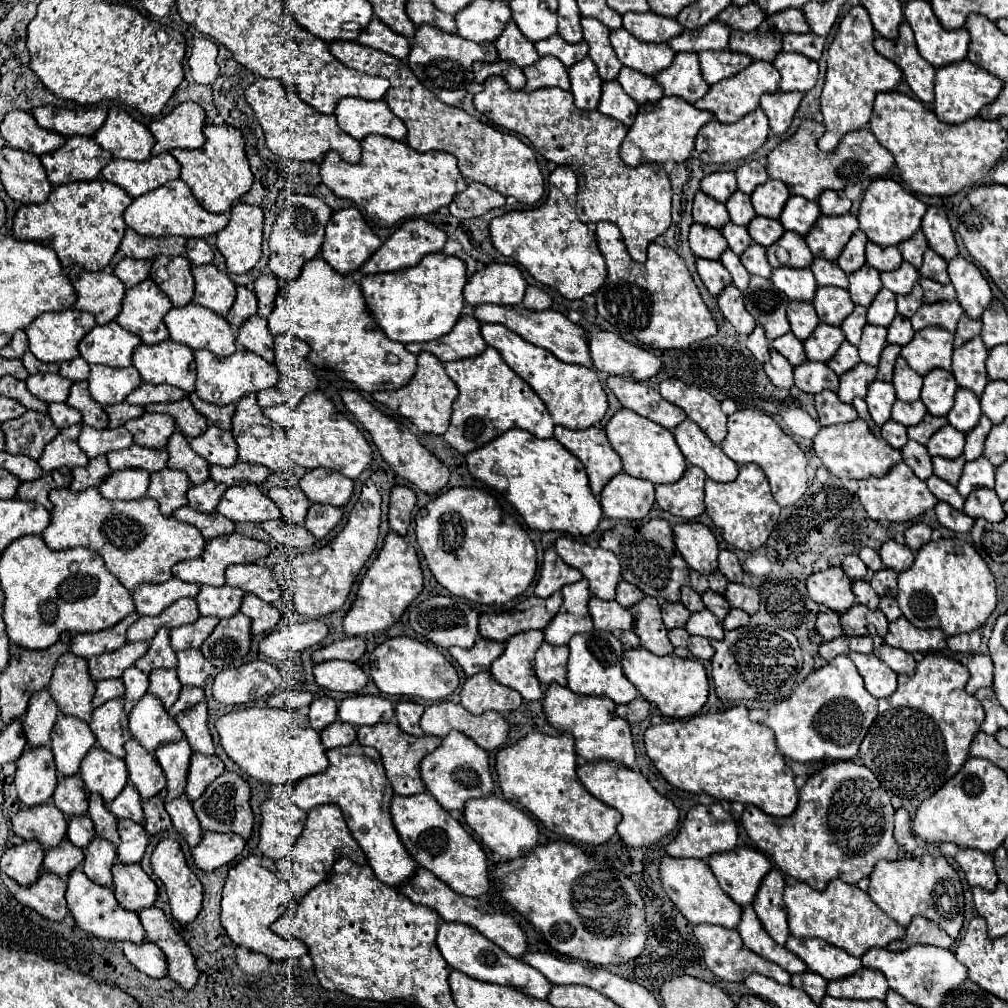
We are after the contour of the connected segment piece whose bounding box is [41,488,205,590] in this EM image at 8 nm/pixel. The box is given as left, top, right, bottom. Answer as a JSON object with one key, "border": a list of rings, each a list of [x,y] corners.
{"border":[[[57,488],[49,492],[53,504],[51,524],[43,530],[41,538],[51,550],[85,546],[103,556],[107,570],[125,584],[127,590],[143,582],[165,582],[171,578],[171,568],[189,558],[197,558],[203,552],[205,540],[191,524],[181,522],[173,516],[163,516],[157,502],[151,498],[141,500],[107,500],[97,488],[83,492],[71,492]]]}

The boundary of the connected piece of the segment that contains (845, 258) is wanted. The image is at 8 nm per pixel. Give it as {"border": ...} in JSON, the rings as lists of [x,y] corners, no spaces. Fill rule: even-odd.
{"border":[[[857,230],[837,258],[837,264],[845,274],[851,274],[865,264],[865,244],[867,244],[865,234]]]}

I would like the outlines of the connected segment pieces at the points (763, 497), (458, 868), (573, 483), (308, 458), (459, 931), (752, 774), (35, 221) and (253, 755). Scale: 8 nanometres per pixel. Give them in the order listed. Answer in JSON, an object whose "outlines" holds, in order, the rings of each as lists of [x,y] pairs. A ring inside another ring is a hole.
{"outlines":[[[[743,464],[735,482],[721,484],[715,480],[705,482],[705,508],[719,534],[735,548],[753,552],[761,548],[779,518],[779,504],[773,500],[767,476],[757,464]]],[[[429,792],[413,796],[395,794],[391,800],[391,818],[403,846],[409,850],[415,862],[431,870],[441,882],[445,882],[457,894],[481,896],[489,890],[485,852],[467,834],[467,830],[455,818],[451,818],[447,810],[441,808],[441,804]]],[[[513,428],[493,442],[469,452],[465,459],[473,478],[497,492],[509,490],[509,502],[531,530],[561,530],[573,536],[589,536],[603,516],[601,504],[589,488],[585,468],[555,438],[537,440],[527,430]]],[[[319,390],[313,394],[307,394],[297,406],[269,406],[263,410],[265,416],[279,424],[285,430],[285,436],[289,440],[289,456],[299,466],[311,468],[329,468],[337,470],[343,476],[355,480],[371,462],[371,446],[365,440],[363,432],[345,418],[335,404]]],[[[443,922],[437,932],[437,948],[451,968],[455,968],[475,980],[493,982],[493,984],[507,984],[507,986],[517,988],[519,992],[525,992],[525,994],[529,994],[533,998],[541,998],[541,1000],[545,1000],[551,990],[551,982],[545,980],[543,974],[539,974],[529,964],[505,954],[499,946],[489,942],[483,934],[479,934],[471,926],[465,926],[459,922]]],[[[743,704],[723,712],[649,726],[645,750],[655,768],[675,788],[693,794],[705,792],[716,801],[755,804],[771,816],[791,816],[797,808],[795,776],[785,758],[779,756],[775,734],[765,724],[751,722]]],[[[97,178],[91,182],[67,182],[67,184],[55,186],[45,204],[21,206],[13,220],[13,236],[17,240],[33,240],[39,244],[47,244],[49,248],[53,248],[57,252],[63,268],[77,264],[89,272],[103,270],[109,264],[109,260],[113,258],[113,254],[117,252],[123,232],[127,228],[123,222],[123,212],[129,204],[131,204],[131,196],[125,190],[121,190],[117,184],[111,184],[103,178]]],[[[251,706],[221,716],[215,724],[221,746],[227,756],[251,778],[265,784],[293,784],[305,776],[319,774],[327,768],[327,754],[321,746],[319,732],[311,728],[307,716],[289,708]]]]}

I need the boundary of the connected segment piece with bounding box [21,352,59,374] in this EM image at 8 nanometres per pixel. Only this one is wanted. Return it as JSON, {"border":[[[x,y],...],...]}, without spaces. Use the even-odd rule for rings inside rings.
{"border":[[[27,352],[21,360],[23,360],[25,368],[29,370],[29,374],[37,374],[37,372],[59,372],[59,364],[45,364],[45,362],[39,362],[31,352]]]}

